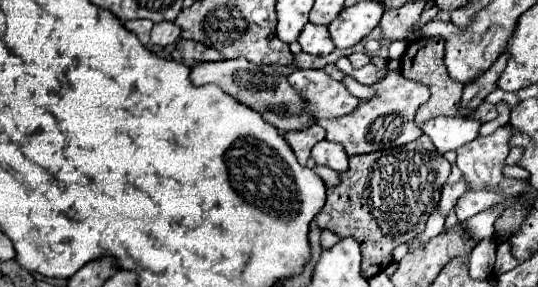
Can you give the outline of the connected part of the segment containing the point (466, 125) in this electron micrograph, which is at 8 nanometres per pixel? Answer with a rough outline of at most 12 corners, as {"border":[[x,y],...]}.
{"border":[[438,116],[424,134],[440,154],[478,136],[476,120]]}

